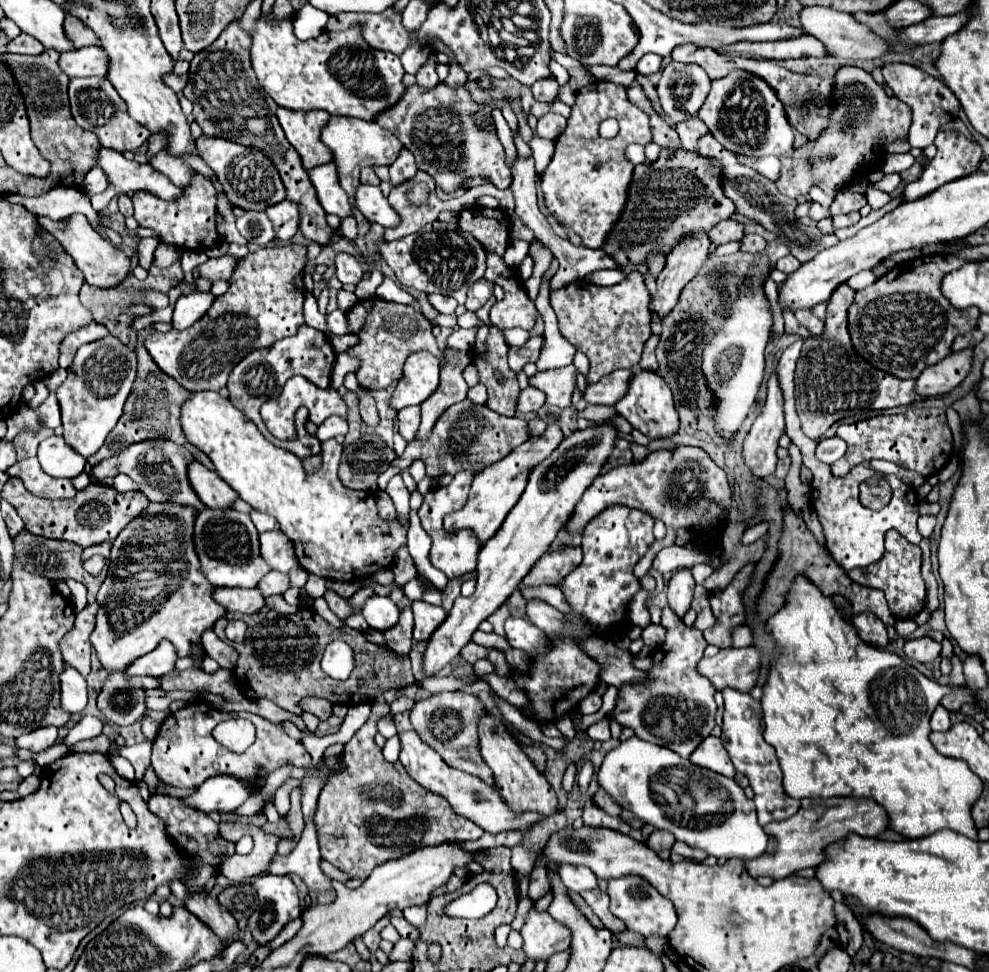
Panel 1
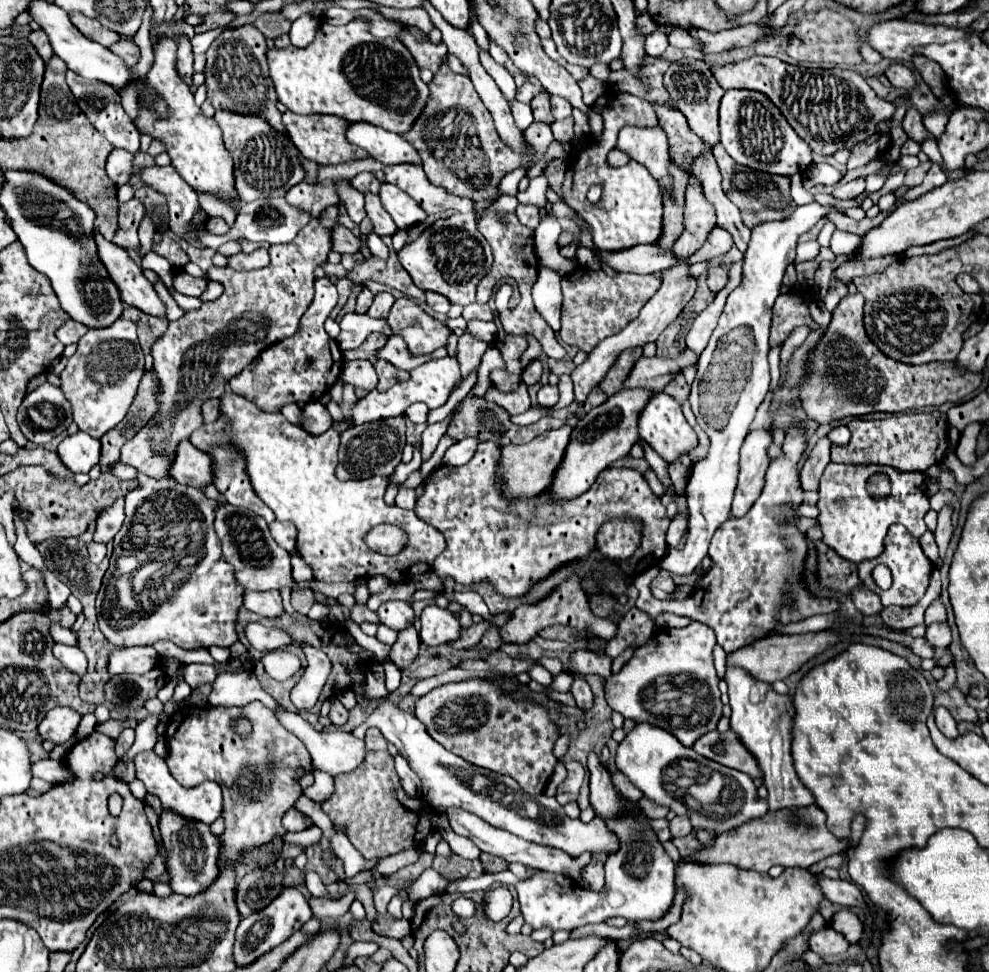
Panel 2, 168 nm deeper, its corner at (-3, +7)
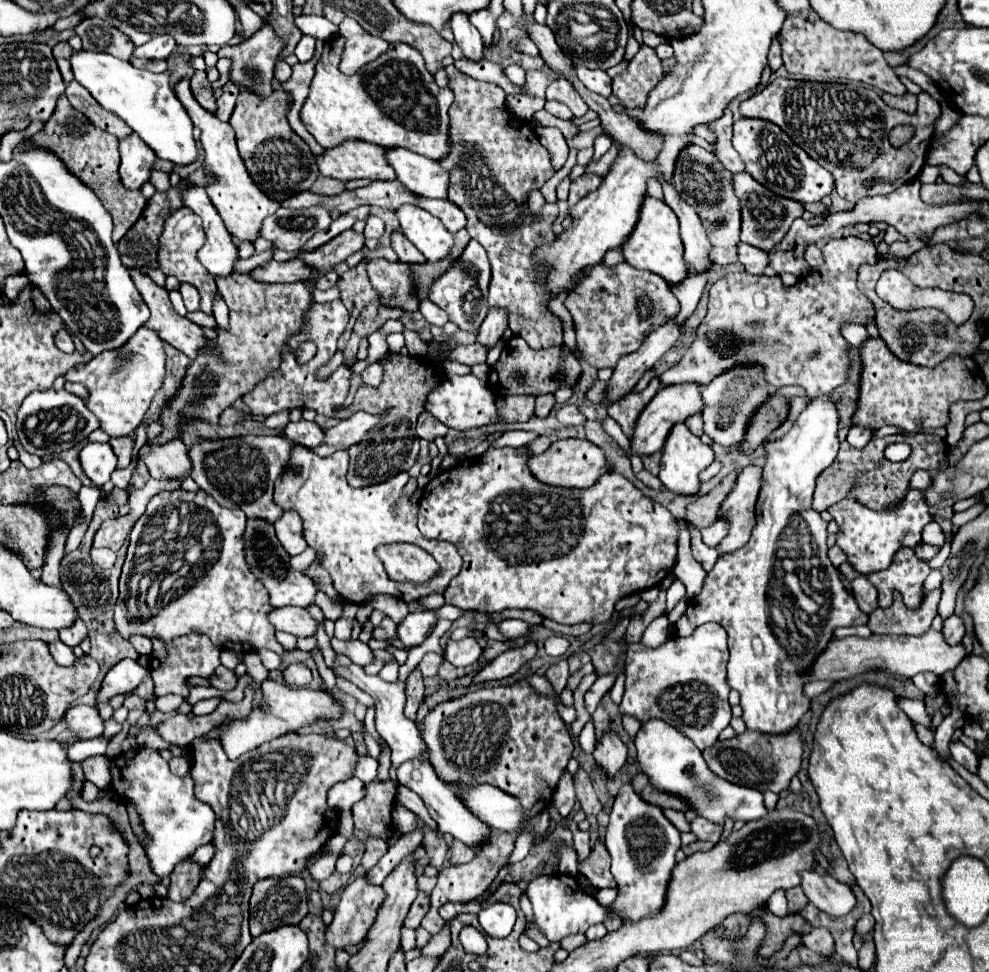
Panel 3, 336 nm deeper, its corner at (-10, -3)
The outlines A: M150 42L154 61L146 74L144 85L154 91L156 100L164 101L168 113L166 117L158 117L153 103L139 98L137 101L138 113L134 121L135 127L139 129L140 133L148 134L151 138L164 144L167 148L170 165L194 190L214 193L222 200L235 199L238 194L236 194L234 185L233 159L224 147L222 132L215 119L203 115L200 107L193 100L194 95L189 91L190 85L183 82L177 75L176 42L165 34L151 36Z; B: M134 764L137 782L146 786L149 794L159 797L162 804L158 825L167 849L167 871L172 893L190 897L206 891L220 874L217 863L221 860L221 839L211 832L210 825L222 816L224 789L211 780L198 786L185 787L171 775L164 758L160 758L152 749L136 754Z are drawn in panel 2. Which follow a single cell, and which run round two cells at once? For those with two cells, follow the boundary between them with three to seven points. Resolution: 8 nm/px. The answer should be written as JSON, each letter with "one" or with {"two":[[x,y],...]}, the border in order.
{"A":"one","B":{"two":[[162,809],[171,808],[188,819],[199,819],[209,825]]}}

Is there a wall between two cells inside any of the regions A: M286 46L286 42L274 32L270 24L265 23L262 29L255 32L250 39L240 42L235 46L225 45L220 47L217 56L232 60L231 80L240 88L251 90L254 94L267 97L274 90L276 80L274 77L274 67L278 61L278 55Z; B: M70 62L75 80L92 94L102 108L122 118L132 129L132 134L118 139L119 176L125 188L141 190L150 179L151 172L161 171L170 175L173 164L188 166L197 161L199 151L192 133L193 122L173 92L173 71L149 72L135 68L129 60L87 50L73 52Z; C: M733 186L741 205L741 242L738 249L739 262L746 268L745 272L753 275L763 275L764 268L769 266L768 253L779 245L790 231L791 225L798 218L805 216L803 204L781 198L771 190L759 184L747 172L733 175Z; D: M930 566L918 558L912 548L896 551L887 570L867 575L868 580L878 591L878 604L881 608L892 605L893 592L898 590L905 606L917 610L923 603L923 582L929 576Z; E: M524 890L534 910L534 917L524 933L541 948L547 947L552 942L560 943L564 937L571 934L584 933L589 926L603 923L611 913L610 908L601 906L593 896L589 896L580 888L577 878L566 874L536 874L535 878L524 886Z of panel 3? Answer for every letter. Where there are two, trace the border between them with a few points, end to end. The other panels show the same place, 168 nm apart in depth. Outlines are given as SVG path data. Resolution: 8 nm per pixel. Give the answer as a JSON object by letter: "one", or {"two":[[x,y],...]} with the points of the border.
{"A":"one","B":{"two":[[133,133],[158,157],[173,163]]},"C":{"two":[[741,242],[748,243],[767,253]]},"D":"one","E":{"two":[[533,917],[534,923],[550,942]]}}

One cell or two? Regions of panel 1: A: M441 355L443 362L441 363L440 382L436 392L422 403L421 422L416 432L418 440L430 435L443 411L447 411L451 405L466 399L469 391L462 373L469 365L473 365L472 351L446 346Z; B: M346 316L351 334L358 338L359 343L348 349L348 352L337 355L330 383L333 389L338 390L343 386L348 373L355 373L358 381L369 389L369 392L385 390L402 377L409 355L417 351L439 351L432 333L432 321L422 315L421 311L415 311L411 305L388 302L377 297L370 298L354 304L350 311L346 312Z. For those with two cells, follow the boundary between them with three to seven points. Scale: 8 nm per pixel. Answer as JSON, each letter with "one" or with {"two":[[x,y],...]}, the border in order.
{"A":"one","B":{"two":[[346,352],[353,354],[359,360],[360,364],[355,373]]}}

